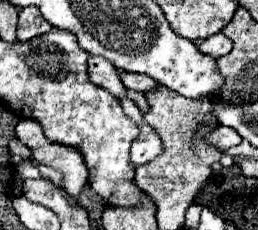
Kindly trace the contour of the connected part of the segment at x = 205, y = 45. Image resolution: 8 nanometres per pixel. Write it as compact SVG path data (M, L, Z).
M221 32L205 38L205 40L199 44L199 50L203 50L203 52L205 52L207 56L211 56L211 58L219 58L219 56L231 52L231 48L233 48L233 42L231 42L225 34L221 34Z

